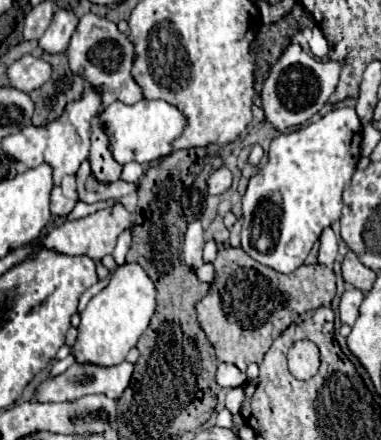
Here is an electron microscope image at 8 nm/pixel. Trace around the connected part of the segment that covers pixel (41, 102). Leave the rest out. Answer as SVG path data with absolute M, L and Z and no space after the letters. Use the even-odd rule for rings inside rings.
M41 54L41 58L53 66L53 74L47 84L29 94L35 102L35 114L31 118L35 126L43 126L57 120L63 108L69 102L79 100L85 88L85 80L69 70L65 54Z

